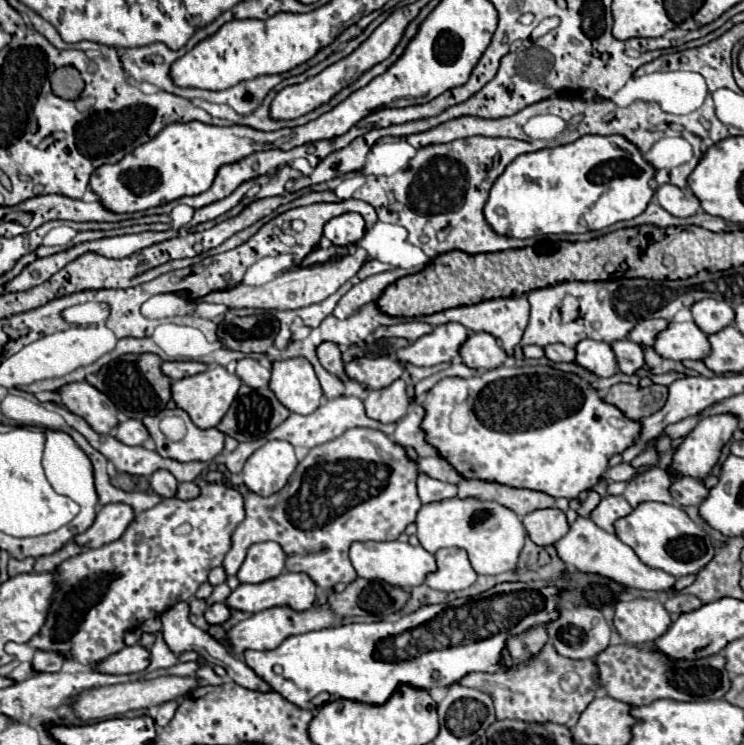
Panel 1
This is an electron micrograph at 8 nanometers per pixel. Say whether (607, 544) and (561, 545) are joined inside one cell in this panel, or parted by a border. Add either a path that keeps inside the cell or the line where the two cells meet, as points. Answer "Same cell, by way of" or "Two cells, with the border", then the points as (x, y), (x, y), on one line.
Same cell, by way of (584, 547)

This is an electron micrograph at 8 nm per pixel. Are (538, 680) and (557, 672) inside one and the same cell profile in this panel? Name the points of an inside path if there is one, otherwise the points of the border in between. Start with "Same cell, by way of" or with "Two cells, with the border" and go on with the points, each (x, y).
Same cell, by way of (548, 680)

